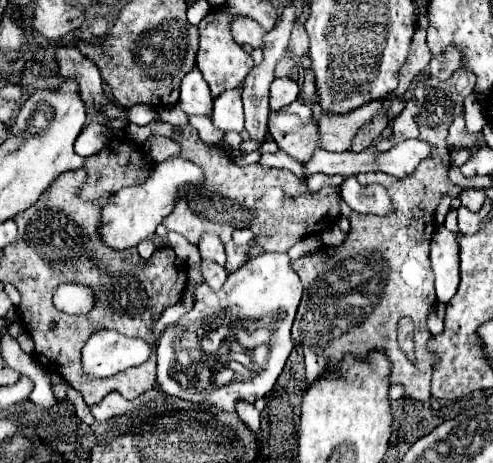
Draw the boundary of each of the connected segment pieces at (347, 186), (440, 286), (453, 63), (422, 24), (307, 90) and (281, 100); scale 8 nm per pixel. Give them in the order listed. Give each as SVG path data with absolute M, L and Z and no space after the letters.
M349 176L341 184L341 196L347 202L347 206L351 206L351 210L355 210L361 216L365 216L365 214L385 216L393 210L387 190L381 184L361 186L355 176Z
M437 226L431 242L431 266L435 272L437 300L447 304L459 286L459 244L445 226Z
M447 48L443 56L437 56L430 61L430 75L439 80L448 79L453 72L460 68L461 55L457 48Z
M423 14L419 18L419 26L417 26L413 42L411 42L409 58L403 64L403 68L399 70L399 88L395 90L395 96L403 96L409 88L409 84L427 68L427 64L431 60L431 52L425 44L425 36L427 36L427 14Z
M311 70L305 72L305 82L303 82L303 90L301 94L309 100L309 102L315 102L315 78L311 74Z
M277 78L271 84L271 110L279 110L291 102L295 102L299 96L297 82L289 78Z

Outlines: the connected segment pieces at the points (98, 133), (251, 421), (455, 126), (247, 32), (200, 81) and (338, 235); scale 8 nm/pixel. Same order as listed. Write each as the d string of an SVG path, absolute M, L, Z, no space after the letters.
M87 124L83 128L83 132L79 134L77 142L75 142L75 152L81 156L93 156L95 152L101 150L101 146L105 146L109 142L109 132L107 126L103 124Z
M239 402L237 404L237 414L239 418L251 428L251 432L255 434L257 438L257 444L261 446L261 430L259 430L259 412L255 410L253 404L247 404L247 402Z
M463 114L459 118L455 118L455 122L449 128L449 136L447 136L447 150L459 150L459 148L473 148L477 146L477 138L475 134L465 130L465 120Z
M237 16L231 22L231 34L235 38L237 44L245 46L249 44L251 48L263 48L263 36L267 34L267 30L263 30L255 20L245 18L245 16Z
M193 68L181 80L179 106L189 116L191 114L201 114L201 116L211 116L213 114L213 96L211 96L207 82L197 68Z
M333 224L329 230L325 228L325 230L321 232L321 240L323 240L325 246L339 246L339 244L345 240L345 234L339 230L337 224Z

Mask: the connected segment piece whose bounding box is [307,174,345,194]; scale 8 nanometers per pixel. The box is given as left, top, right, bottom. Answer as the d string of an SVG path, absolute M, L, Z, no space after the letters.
M315 174L311 178L307 178L307 190L313 194L319 188L323 188L325 184L341 184L345 178L343 176L327 176L327 174Z

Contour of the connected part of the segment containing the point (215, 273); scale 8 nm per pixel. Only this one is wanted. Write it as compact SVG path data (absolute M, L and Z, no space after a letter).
M201 260L201 270L203 270L203 276L205 276L205 282L217 290L217 286L223 286L225 280L227 280L227 272L223 266L215 264L215 262L207 262L207 260Z

